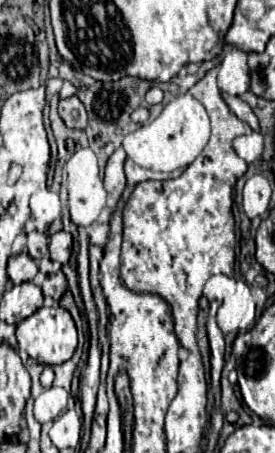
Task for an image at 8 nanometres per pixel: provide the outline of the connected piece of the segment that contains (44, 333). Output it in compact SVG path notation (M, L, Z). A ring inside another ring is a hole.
M60 305L42 307L34 315L20 321L16 327L16 339L18 339L18 347L22 353L26 353L28 357L32 357L44 365L58 365L58 363L72 359L72 355L78 347L78 335L76 335L74 319Z

